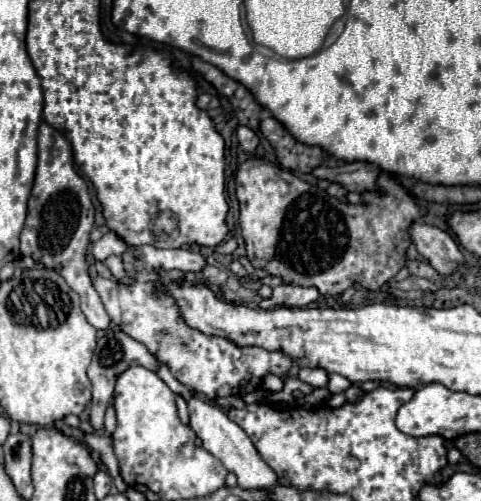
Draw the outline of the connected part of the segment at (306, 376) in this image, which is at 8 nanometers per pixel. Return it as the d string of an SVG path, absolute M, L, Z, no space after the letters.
M301 368L299 370L299 380L311 384L313 388L325 388L327 378L329 378L329 374L325 368Z

